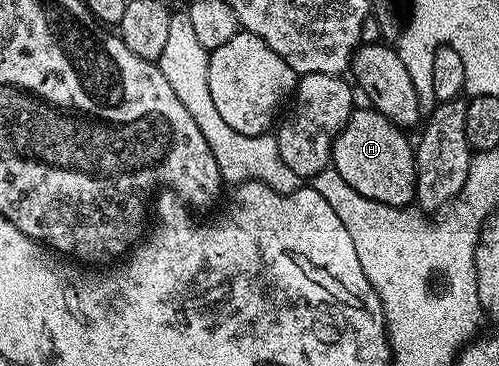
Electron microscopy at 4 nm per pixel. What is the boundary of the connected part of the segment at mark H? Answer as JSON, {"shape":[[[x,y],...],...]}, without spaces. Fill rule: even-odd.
{"shape":[[[353,109],[350,120],[332,145],[331,169],[336,170],[338,176],[342,176],[342,180],[346,180],[350,188],[354,188],[354,192],[362,192],[362,196],[370,200],[378,200],[387,206],[411,207],[416,197],[416,156],[413,143],[408,143],[408,138],[404,134],[407,133],[401,127],[386,120],[384,114],[374,109]]]}

